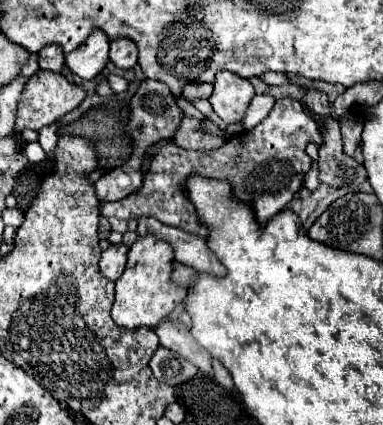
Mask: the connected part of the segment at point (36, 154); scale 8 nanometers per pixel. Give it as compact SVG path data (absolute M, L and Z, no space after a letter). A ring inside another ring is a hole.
M39 142L27 144L27 146L25 146L25 154L27 154L27 160L29 160L31 164L43 164L43 162L47 160L47 156L45 156L43 148L39 146Z

